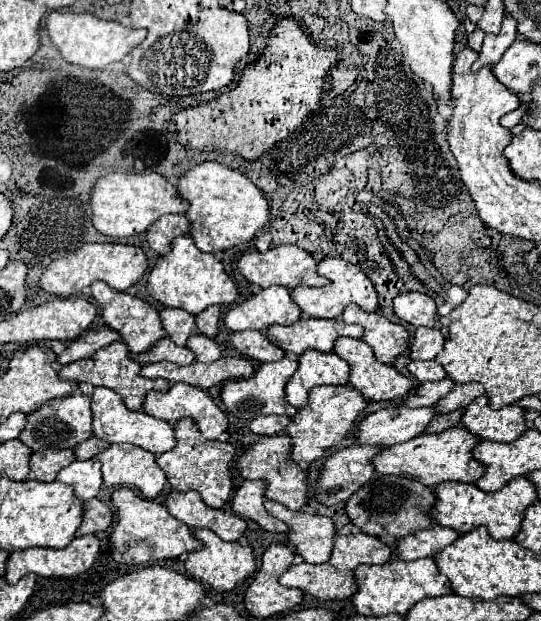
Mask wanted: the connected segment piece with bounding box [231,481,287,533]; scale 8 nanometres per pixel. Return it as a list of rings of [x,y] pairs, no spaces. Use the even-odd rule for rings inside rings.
[[[243,481],[231,499],[231,509],[235,511],[235,515],[259,523],[265,531],[287,533],[287,525],[283,521],[267,515],[263,501],[263,483]]]

